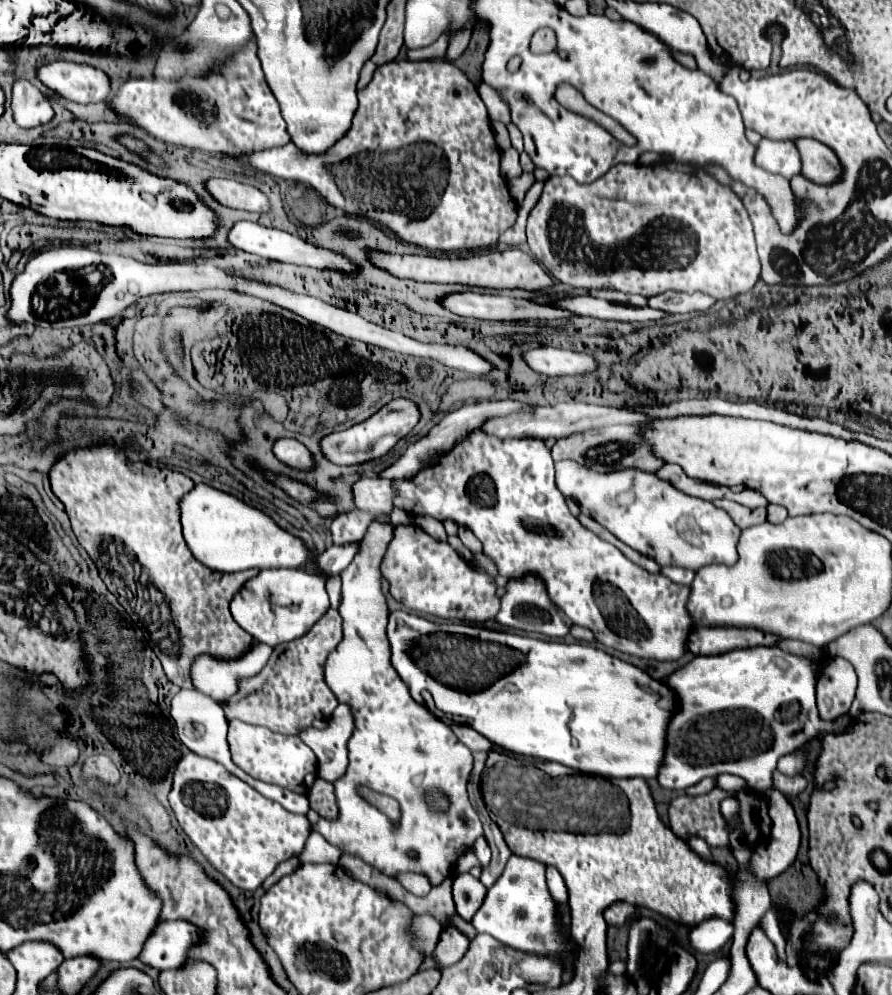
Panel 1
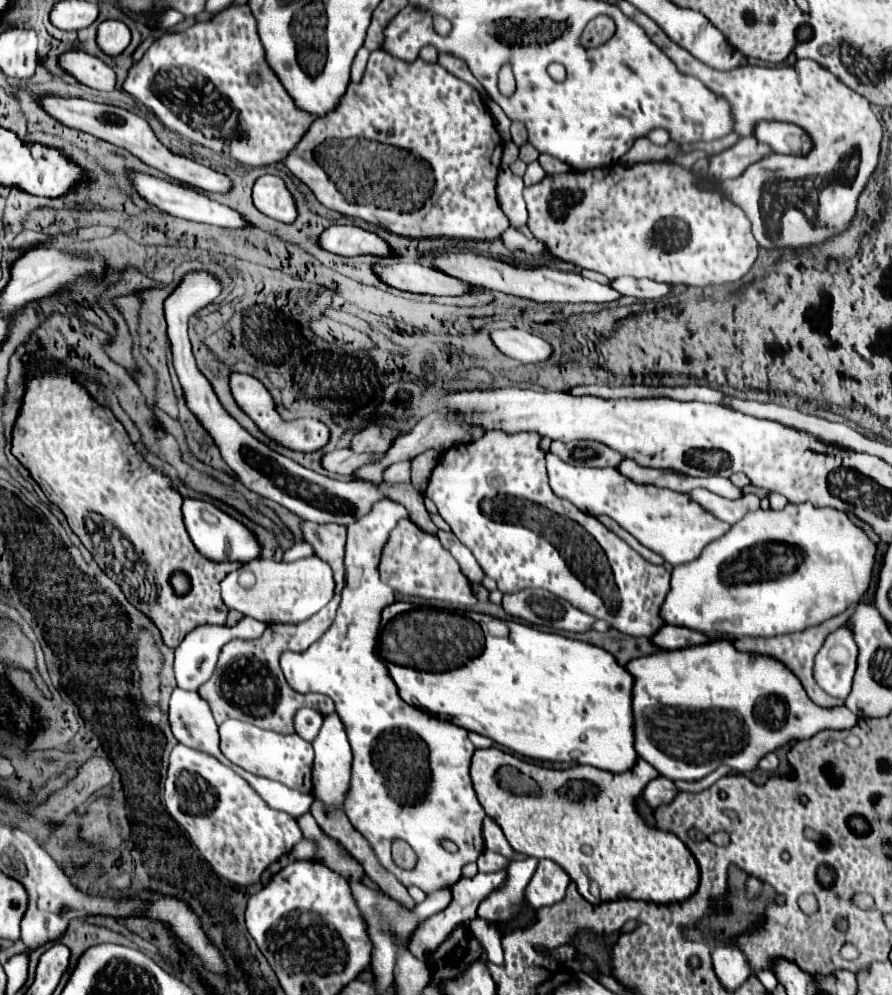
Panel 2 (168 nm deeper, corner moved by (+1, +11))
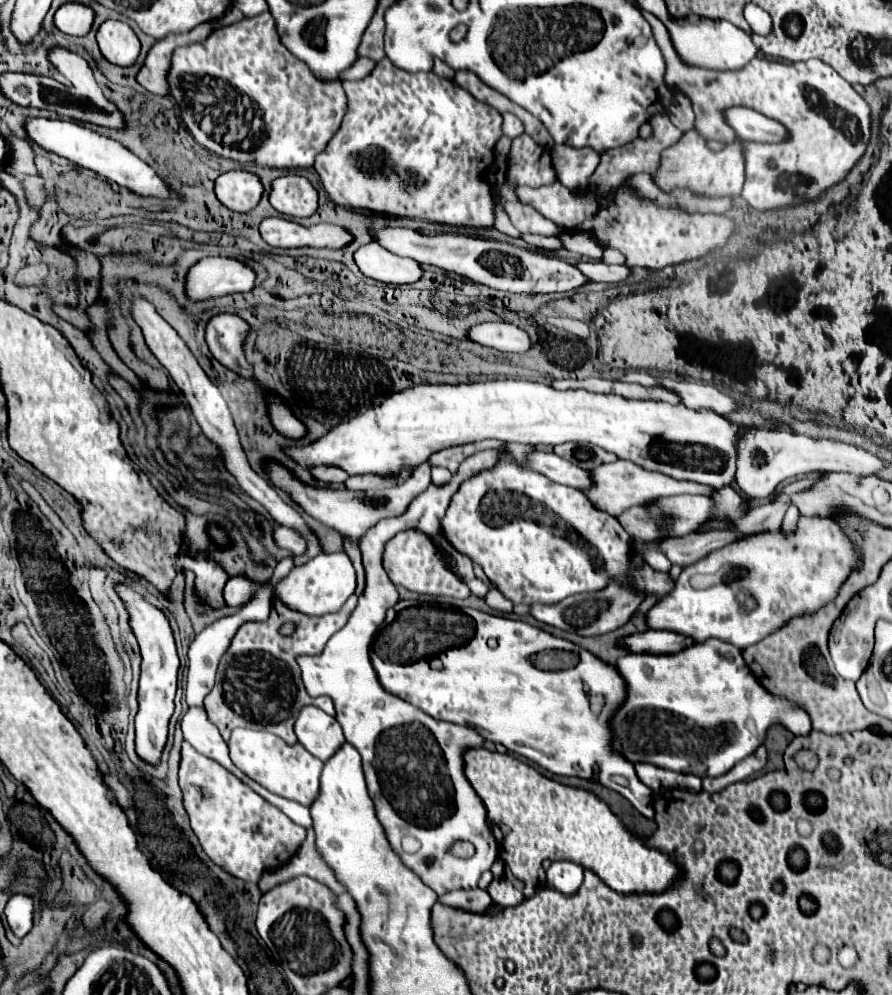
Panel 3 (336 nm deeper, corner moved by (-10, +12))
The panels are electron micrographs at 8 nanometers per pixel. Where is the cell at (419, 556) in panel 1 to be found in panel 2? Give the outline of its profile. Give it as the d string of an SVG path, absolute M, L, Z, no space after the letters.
M402 519L396 525L396 529L390 533L382 549L378 571L380 571L380 579L402 595L442 599L442 601L450 601L450 603L458 603L466 607L472 607L478 603L478 599L472 593L470 581L460 571L456 559L442 547L438 537L418 529L408 519Z

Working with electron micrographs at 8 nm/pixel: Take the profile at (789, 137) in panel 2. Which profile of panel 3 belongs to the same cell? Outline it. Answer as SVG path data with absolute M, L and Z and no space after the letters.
M729 108L725 112L731 128L737 132L739 138L751 140L751 142L767 142L777 144L785 142L787 130L783 124L779 124L773 118L767 118L755 110L749 108Z

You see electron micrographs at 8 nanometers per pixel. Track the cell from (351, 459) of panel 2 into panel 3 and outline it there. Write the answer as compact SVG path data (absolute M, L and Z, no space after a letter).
M315 466L313 476L323 482L345 482L349 478L349 474L339 466Z

